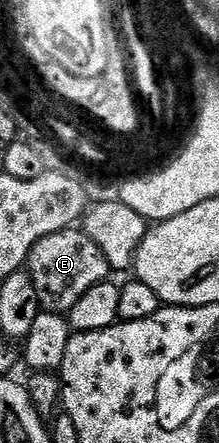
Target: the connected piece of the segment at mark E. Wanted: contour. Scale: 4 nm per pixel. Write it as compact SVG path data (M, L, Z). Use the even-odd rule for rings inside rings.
M71 229L44 237L32 249L28 260L32 285L36 289L39 308L43 312L69 313L72 305L92 289L92 285L107 282L111 274L104 253L86 236L85 230Z

